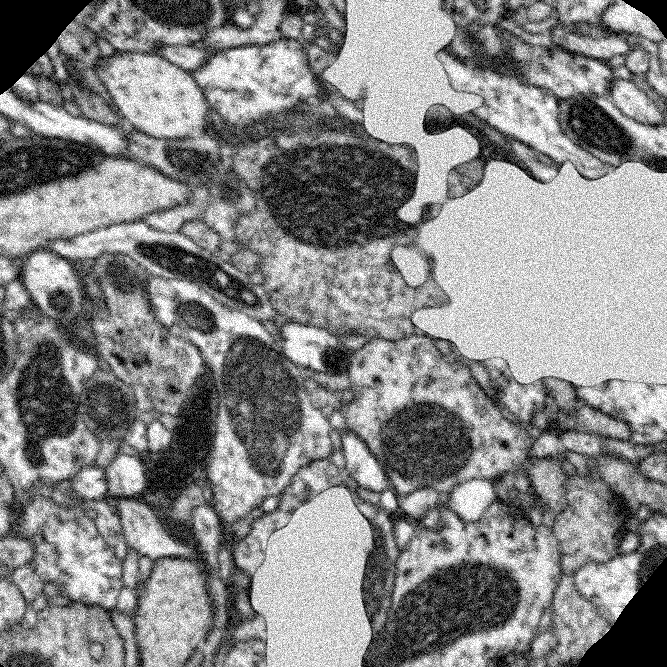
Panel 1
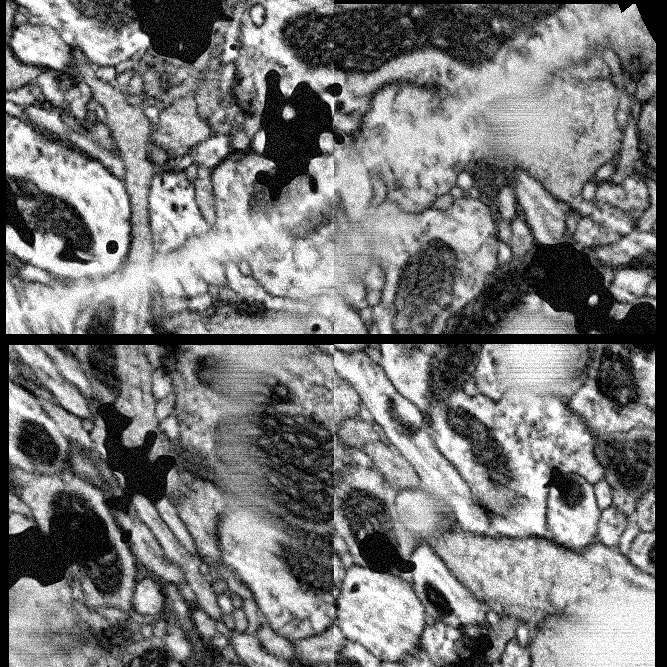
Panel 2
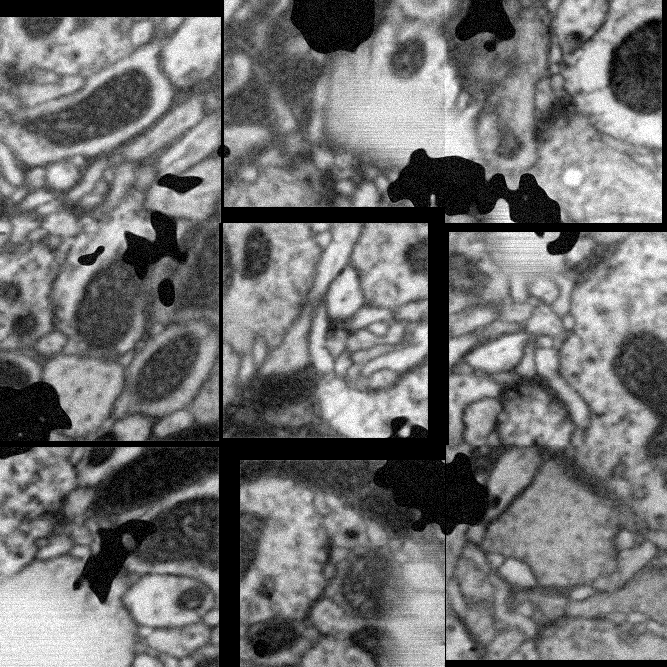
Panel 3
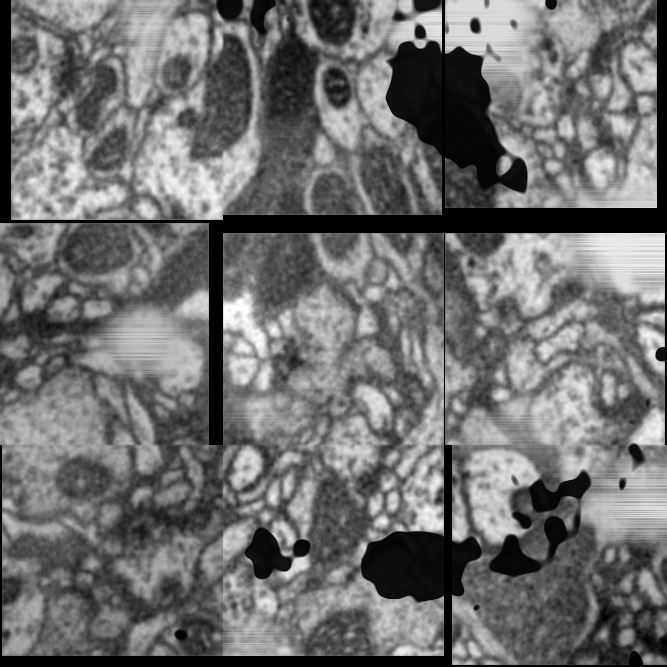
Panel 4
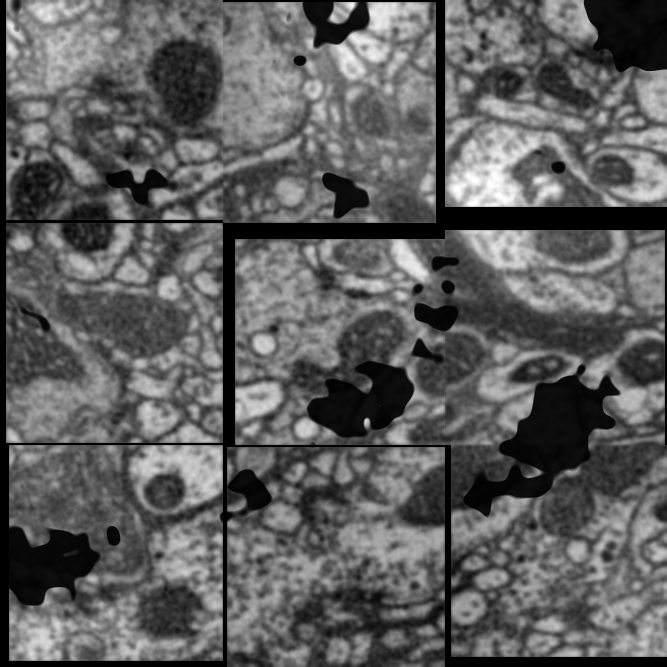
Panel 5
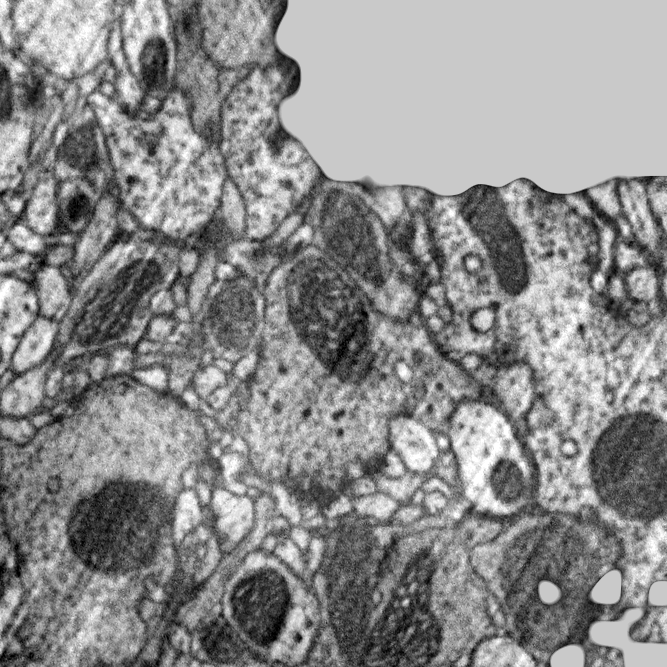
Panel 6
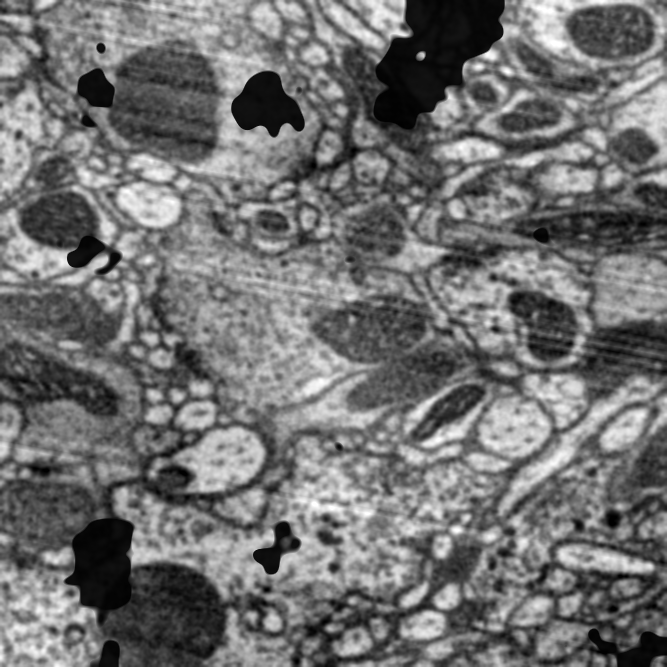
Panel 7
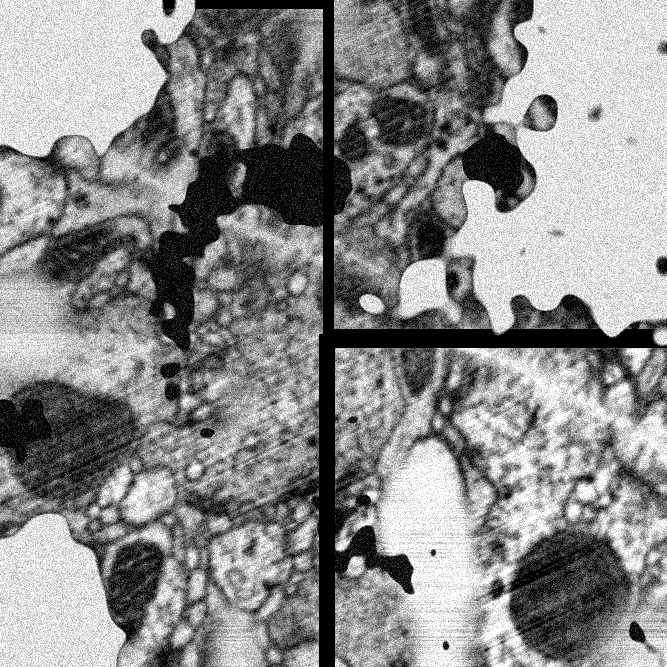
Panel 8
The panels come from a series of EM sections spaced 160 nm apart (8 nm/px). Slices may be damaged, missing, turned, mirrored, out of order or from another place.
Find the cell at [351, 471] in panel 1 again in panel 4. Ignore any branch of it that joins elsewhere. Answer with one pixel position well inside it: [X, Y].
[249, 464]

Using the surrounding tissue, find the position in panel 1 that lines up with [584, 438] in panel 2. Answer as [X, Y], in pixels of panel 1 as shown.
[60, 342]

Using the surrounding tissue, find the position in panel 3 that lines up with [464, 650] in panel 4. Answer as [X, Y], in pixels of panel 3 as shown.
[557, 79]

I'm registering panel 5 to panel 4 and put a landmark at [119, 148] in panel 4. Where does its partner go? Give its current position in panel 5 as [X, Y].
[525, 102]

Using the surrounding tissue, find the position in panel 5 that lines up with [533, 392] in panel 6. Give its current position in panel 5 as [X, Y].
[254, 525]

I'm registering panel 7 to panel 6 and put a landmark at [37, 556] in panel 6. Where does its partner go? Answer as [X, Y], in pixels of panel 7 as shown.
[153, 10]

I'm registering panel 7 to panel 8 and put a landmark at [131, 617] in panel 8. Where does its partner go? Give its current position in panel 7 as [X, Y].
[10, 225]

